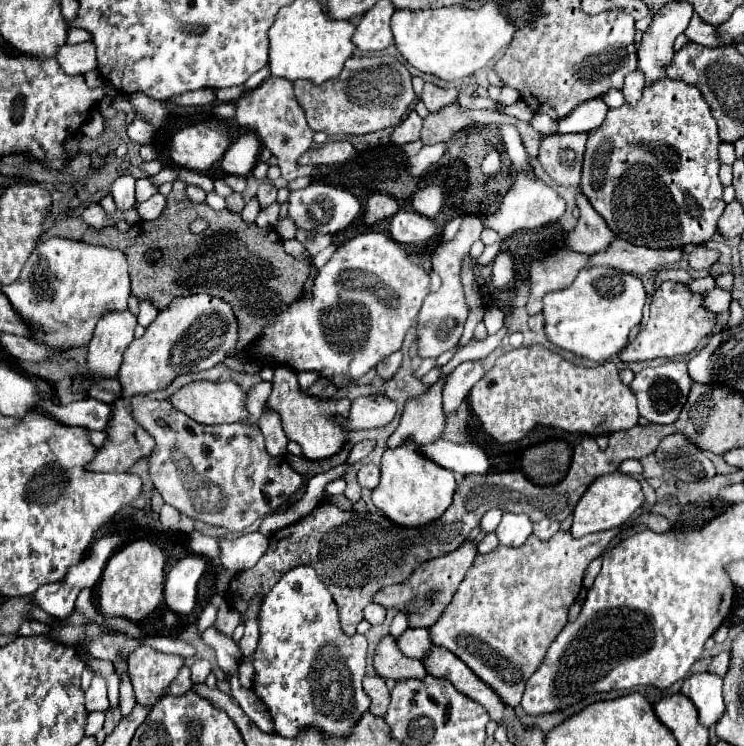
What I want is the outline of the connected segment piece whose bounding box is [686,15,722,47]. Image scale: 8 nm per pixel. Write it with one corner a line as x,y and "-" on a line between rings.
692,15
690,19
690,25
686,27
686,37
694,43
700,43
700,45
706,45
706,47
718,47
722,43
718,43
718,39
714,37
714,27
712,25
706,25
698,19
698,15

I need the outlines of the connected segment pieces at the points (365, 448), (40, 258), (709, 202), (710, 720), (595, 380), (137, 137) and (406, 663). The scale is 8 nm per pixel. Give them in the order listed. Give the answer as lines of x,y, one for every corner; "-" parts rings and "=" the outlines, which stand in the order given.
360,441
360,443
356,443
356,445
350,449
350,455
348,455
346,463
348,463
348,465
358,463
362,457
366,457
366,455
372,451
372,447
374,447
374,441
=
52,237
44,243
40,243
32,251
32,255
26,261
20,277
10,285
2,285
2,293
8,297
14,311
26,323
30,323
30,327
34,329
30,339
40,343
40,345
46,345
56,355
60,355
68,349
88,345
90,339
92,339
94,327
96,327
98,319
104,313
108,313
108,311
126,311
128,297
130,297
128,263
126,263
126,257
122,255
122,251
88,245
88,243
82,243
82,241
=
664,79
662,83
654,83
654,87
644,89
644,95
638,101
638,107
622,105
618,109
610,109
604,125
588,135
584,169
582,169
582,185
580,187
582,187
582,193
588,197
588,201
592,203
592,207
602,215
602,219
608,223
610,231
618,239
624,239
624,241
634,243
634,245
644,245
644,247
650,247
650,249
674,249
674,247
684,247
684,245
690,245
690,243
704,245
716,233
716,221
726,207
726,203
722,201
724,187
718,179
718,169
720,169
718,145
720,145
720,139
718,139
718,133
716,133
716,119
712,119
712,113
708,109
708,103
702,99
702,93
694,85
=
694,673
684,679
682,693
696,705
698,719
704,727
714,725
724,711
722,677
712,673
=
542,345
504,353
470,391
470,405
472,415
480,420
482,431
492,435
498,443
520,441
534,425
598,437
612,431
626,431
638,425
640,419
634,391
620,381
614,363
576,367
=
134,119
134,121
128,125
128,137
130,137
132,141
140,143
140,145
150,143
152,135
154,135
154,127
152,127
150,123
144,123
144,121
140,121
140,119
=
386,635
378,643
376,655
374,655
374,669
380,677
392,679
392,681
406,681
406,679
422,681
426,677
426,669
418,659
406,657
398,651
398,647
394,647
392,635

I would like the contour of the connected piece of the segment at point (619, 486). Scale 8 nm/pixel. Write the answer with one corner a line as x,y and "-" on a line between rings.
624,473
604,475
602,479
596,479
596,483
592,483
588,491
582,495
582,499
578,501
574,509
574,523
572,523
570,533
572,537
584,537
586,533
596,533
602,529
618,527
626,523
632,517
632,513
644,505
644,501
646,497
642,493
642,487
634,477
624,475

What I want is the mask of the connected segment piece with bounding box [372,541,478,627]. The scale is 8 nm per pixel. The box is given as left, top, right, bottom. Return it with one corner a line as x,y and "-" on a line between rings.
466,541
462,543
462,547
458,547
458,551
452,551
450,555
442,555
442,559
432,559
430,563
420,565
406,583
380,589
372,597
372,601
382,607
396,607
400,611
406,611
410,627
430,627
430,623
436,623
438,615
442,615
442,611
450,603
454,591
458,589
466,571
470,569
470,563
474,561
476,553
478,553
476,543

